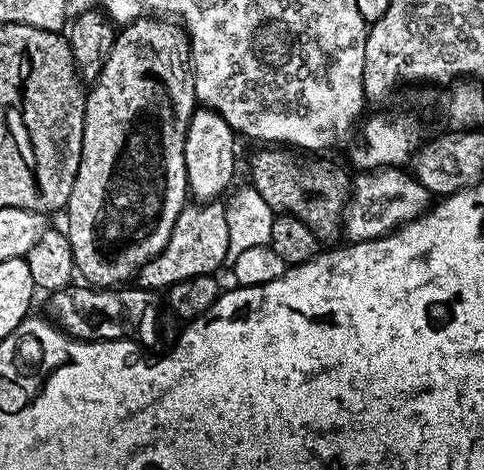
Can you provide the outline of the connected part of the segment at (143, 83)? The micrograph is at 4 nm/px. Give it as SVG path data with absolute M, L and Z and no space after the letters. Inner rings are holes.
M153 16L126 23L116 33L107 62L90 88L85 100L79 172L65 209L65 231L76 273L94 288L117 288L128 283L128 278L136 279L143 264L167 248L171 228L175 228L175 212L187 204L185 133L198 101L184 27Z

